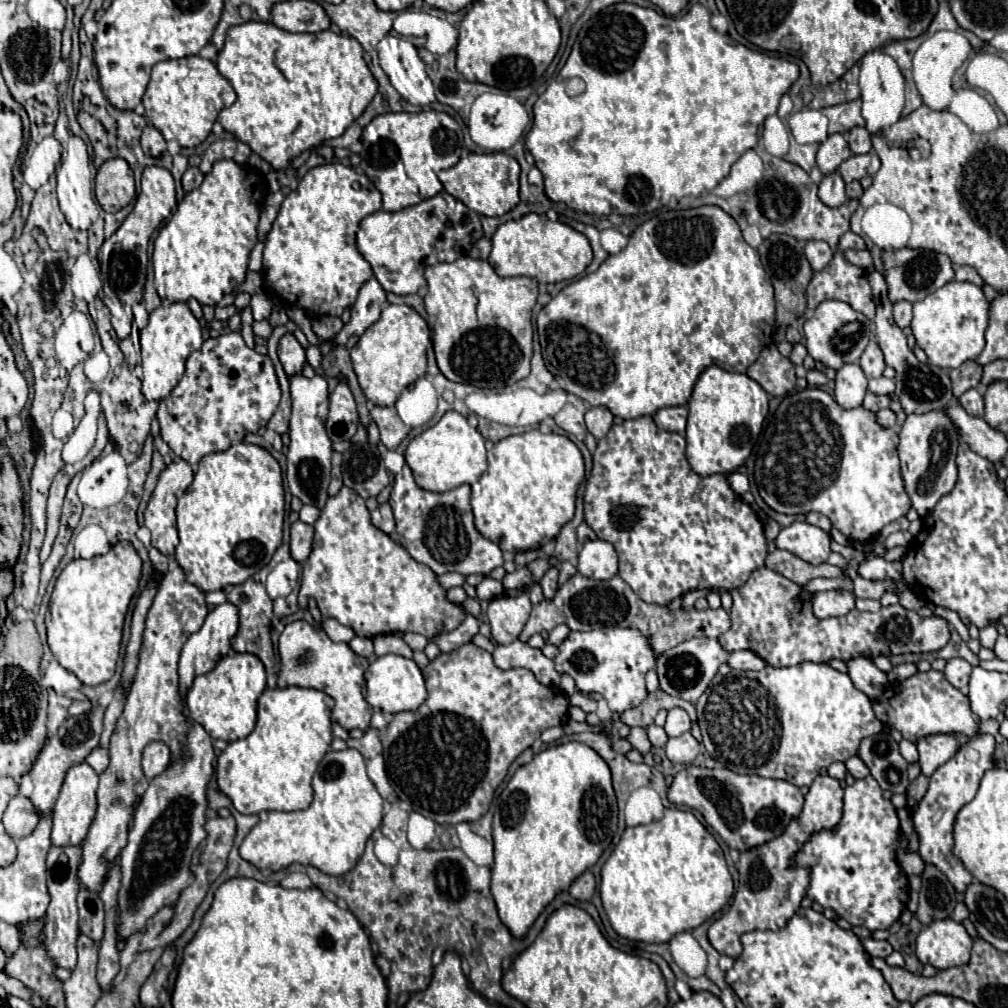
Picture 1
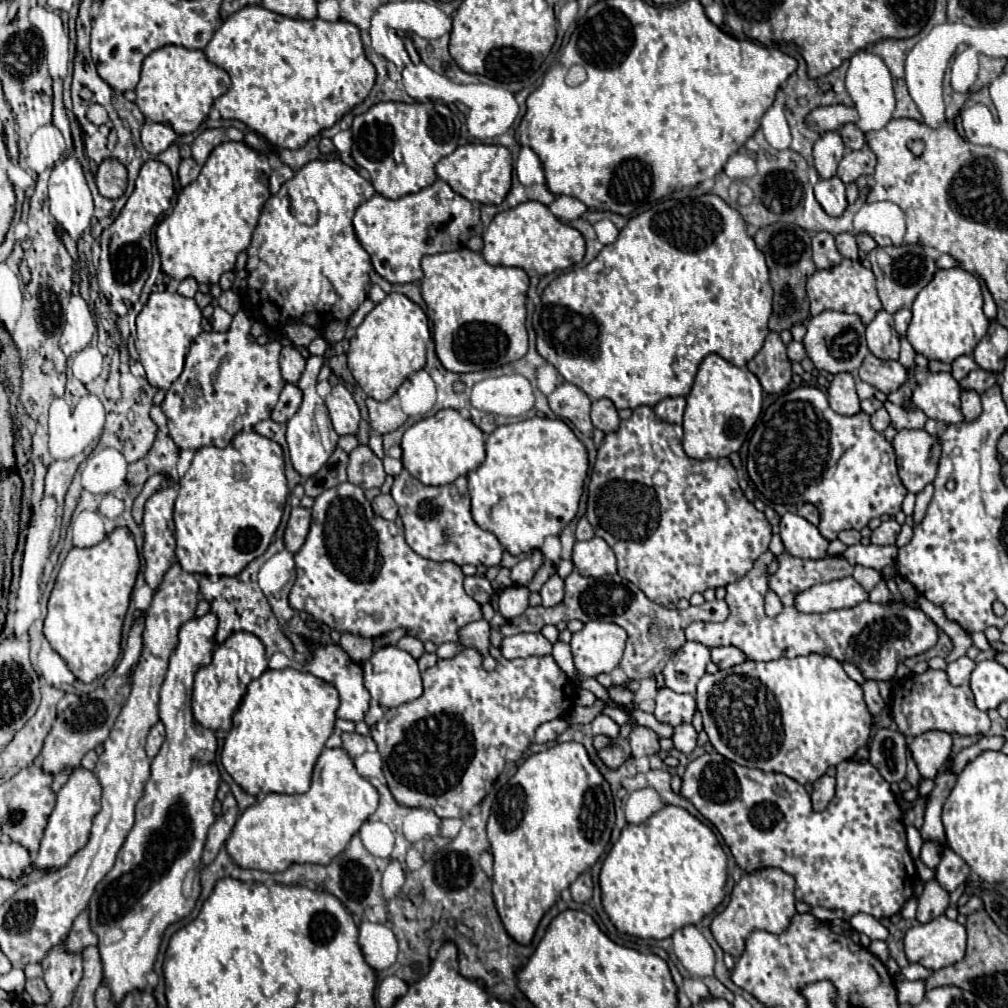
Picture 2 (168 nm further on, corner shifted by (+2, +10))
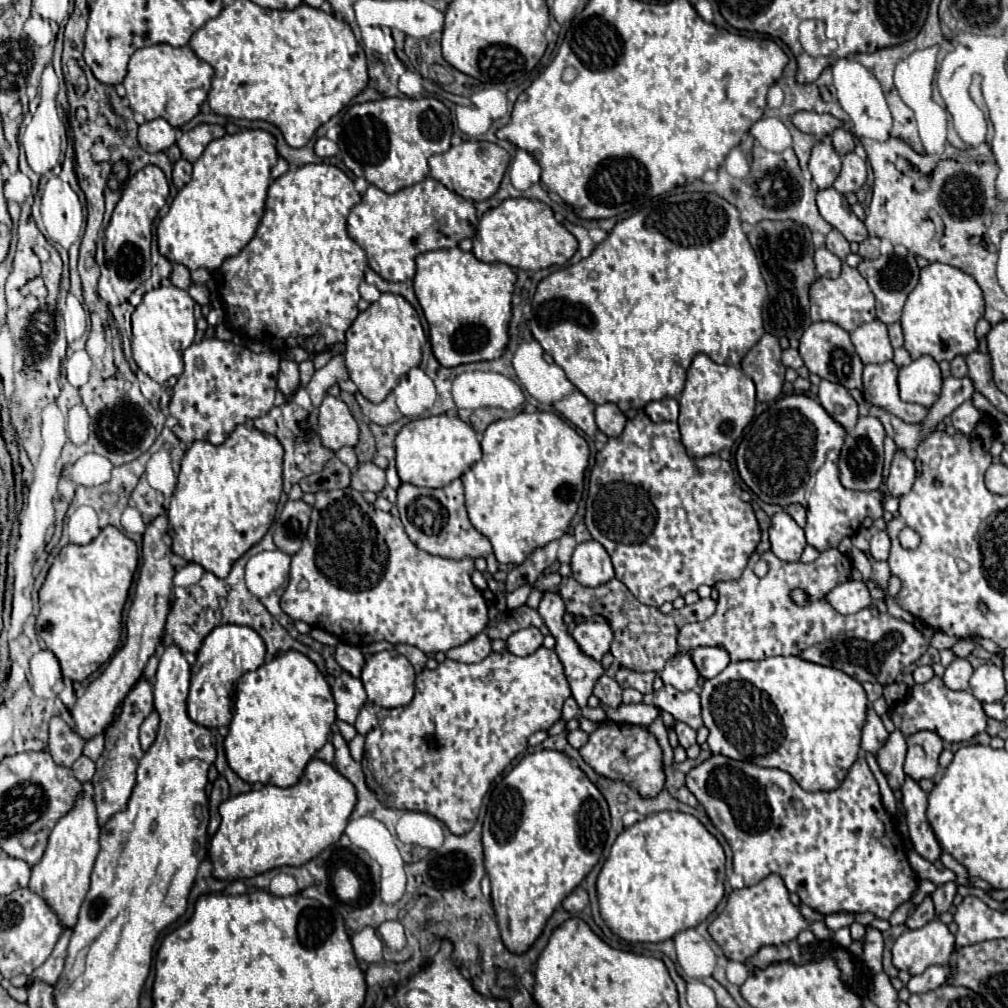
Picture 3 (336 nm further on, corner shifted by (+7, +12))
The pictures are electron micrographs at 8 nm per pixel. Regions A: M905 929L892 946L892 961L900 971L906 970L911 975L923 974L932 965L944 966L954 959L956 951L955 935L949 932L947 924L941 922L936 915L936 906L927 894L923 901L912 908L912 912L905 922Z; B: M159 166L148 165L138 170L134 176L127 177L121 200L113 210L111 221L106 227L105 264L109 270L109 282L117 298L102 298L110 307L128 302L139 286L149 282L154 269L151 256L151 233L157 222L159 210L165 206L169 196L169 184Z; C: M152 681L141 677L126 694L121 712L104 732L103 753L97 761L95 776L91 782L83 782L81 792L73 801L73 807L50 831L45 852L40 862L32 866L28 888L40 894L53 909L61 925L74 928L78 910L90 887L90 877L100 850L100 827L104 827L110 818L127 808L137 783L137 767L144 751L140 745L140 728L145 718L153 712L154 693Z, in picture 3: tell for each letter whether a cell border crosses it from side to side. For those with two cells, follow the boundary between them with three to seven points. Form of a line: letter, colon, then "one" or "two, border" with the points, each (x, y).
A: two, border (936, 916), (920, 927), (905, 928)
B: one
C: two, border (91, 781), (97, 823), (100, 826)

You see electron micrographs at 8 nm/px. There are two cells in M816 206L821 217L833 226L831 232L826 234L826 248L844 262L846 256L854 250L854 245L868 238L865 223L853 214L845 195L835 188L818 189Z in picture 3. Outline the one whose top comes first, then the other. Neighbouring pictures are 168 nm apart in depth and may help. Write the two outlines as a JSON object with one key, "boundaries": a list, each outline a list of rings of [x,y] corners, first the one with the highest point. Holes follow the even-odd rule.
{"boundaries":[[[[835,188],[818,189],[816,206],[821,217],[829,222],[833,229],[840,230],[849,243],[857,245],[868,238],[865,223],[853,214],[852,206],[846,200],[845,195],[837,192]]],[[[831,229],[831,232],[826,234],[826,248],[844,262],[846,256],[854,250],[854,244],[849,243],[849,240],[841,234],[840,230]]]]}

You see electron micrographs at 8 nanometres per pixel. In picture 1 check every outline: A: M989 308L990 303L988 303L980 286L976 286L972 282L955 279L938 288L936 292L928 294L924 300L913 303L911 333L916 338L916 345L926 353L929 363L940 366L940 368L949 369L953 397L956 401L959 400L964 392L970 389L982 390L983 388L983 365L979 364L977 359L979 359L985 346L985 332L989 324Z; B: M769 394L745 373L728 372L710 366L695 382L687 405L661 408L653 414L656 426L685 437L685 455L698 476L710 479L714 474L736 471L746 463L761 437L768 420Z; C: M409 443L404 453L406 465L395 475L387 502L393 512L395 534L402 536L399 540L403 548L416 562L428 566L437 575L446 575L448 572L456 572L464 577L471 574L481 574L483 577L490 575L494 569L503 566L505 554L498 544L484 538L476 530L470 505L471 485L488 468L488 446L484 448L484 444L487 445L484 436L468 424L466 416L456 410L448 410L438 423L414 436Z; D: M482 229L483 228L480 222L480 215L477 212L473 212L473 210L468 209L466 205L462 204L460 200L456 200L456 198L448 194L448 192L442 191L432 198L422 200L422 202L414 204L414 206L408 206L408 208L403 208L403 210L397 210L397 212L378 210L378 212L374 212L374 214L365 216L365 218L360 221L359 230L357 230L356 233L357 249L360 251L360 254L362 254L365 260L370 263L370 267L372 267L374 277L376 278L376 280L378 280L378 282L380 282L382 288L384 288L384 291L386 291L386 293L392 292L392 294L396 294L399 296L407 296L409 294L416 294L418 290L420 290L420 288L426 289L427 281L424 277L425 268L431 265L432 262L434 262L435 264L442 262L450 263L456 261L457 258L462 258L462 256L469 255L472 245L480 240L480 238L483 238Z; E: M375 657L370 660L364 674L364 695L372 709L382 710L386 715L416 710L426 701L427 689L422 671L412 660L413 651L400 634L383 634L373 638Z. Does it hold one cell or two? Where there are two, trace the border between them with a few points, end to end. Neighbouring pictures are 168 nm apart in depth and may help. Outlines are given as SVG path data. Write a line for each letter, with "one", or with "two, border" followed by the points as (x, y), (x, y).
A: two, border (976, 360), (968, 359), (949, 369)
B: two, border (687, 405), (686, 420), (684, 435)
C: two, border (406, 464), (413, 479), (421, 487), (430, 491), (447, 491), (464, 483), (470, 485)
D: one
E: two, border (375, 657), (393, 652), (410, 658)

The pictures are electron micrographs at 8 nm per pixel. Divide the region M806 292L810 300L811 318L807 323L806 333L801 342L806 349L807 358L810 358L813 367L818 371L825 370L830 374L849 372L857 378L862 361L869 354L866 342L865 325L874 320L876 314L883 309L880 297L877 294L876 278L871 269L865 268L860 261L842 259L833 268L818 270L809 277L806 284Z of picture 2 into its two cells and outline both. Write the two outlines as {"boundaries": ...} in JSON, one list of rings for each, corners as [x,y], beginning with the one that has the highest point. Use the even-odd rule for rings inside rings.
{"boundaries":[[[[842,259],[842,262],[834,265],[833,268],[816,269],[812,277],[807,280],[806,292],[811,304],[811,317],[824,312],[824,310],[834,310],[856,314],[861,318],[863,324],[868,325],[883,309],[877,294],[874,273],[871,269],[865,268],[860,261]]],[[[824,310],[824,312],[809,318],[806,333],[801,342],[806,349],[813,367],[818,371],[825,370],[830,374],[849,372],[857,378],[862,361],[869,354],[865,335],[865,324],[856,314]]]]}

